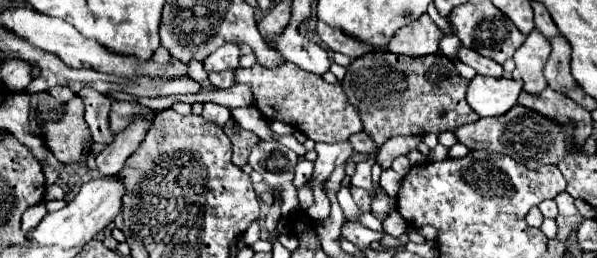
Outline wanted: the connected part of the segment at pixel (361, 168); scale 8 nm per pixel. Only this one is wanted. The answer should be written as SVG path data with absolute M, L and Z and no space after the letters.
M364 159L360 163L356 163L356 171L354 175L350 177L350 185L354 187L364 187L364 189L370 189L372 191L372 165L376 163L376 159Z

